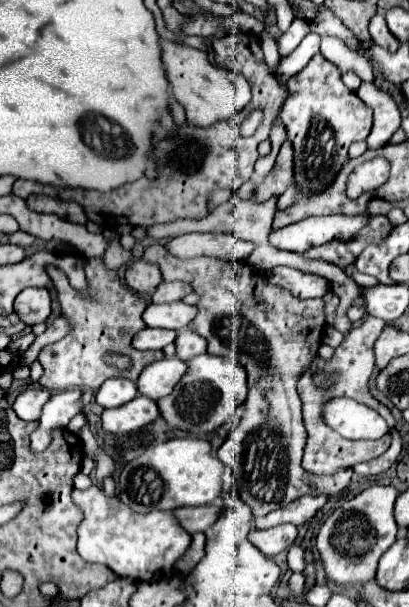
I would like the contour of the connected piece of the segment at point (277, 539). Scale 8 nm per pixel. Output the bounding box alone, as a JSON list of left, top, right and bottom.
[250,524,298,556]

